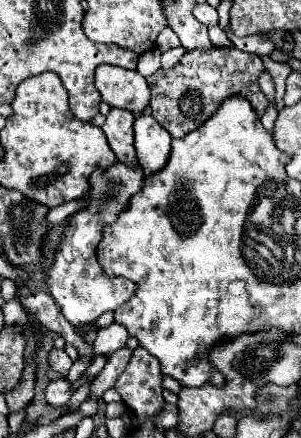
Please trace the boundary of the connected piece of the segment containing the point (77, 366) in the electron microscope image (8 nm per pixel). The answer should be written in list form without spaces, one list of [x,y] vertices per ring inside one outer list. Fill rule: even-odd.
[[[80,357],[78,360],[76,360],[67,375],[69,382],[74,383],[79,380],[90,366],[90,363],[91,359],[88,357]]]

